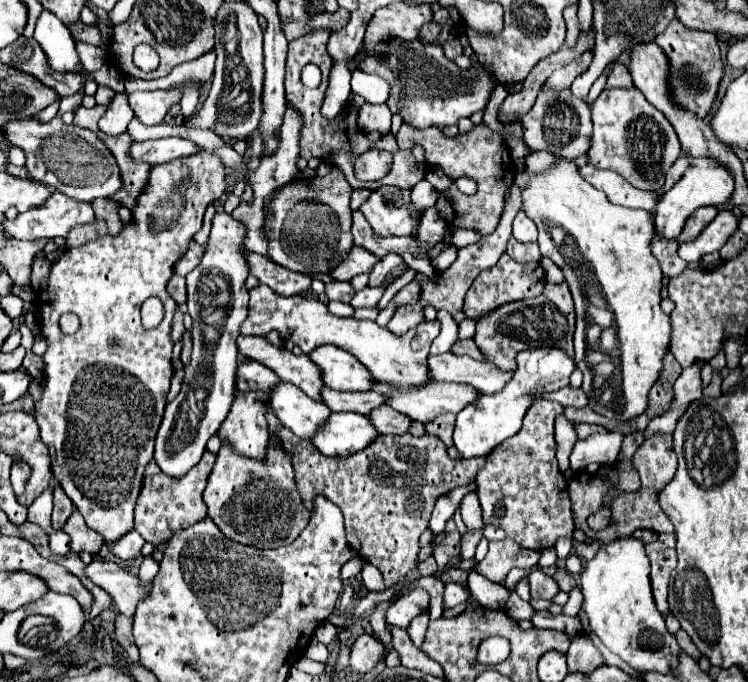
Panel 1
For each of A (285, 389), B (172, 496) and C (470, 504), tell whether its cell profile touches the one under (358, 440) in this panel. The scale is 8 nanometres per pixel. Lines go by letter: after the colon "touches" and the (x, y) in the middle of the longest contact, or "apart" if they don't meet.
A: touches (321, 426)
B: apart
C: apart

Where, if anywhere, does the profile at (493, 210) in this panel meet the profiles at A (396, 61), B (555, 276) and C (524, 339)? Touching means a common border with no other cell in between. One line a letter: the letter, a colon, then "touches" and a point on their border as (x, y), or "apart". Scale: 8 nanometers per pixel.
A: touches (423, 128)
B: apart
C: apart

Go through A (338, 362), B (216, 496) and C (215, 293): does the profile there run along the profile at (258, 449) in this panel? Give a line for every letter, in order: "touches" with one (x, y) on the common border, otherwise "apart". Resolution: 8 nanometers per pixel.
A: apart
B: touches (247, 456)
C: touches (227, 414)

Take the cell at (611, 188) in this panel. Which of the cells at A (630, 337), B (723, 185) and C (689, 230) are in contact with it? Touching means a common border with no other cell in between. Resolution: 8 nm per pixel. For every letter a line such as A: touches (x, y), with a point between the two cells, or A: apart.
A: touches (606, 195)
B: touches (657, 204)
C: apart

